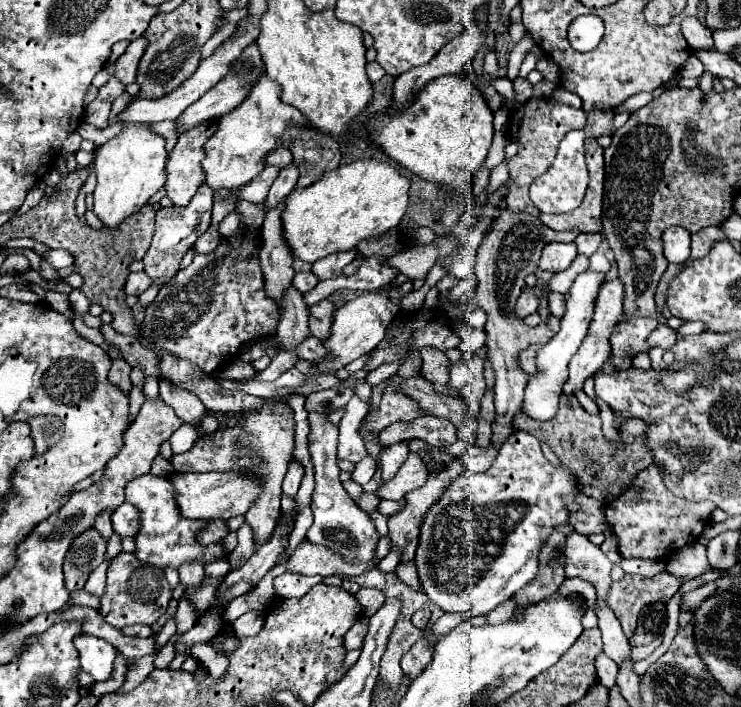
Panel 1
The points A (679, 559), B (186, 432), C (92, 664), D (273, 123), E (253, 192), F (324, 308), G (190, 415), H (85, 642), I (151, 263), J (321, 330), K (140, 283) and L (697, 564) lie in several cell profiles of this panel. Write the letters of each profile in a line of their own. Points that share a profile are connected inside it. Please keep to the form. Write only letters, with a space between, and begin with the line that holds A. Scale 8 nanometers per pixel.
A L
B
C H
D
E
F J
G
I
K

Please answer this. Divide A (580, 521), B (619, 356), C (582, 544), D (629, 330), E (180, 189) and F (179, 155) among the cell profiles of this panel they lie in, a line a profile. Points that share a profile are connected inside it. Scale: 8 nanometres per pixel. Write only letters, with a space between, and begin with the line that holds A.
A
B D
C
E F

